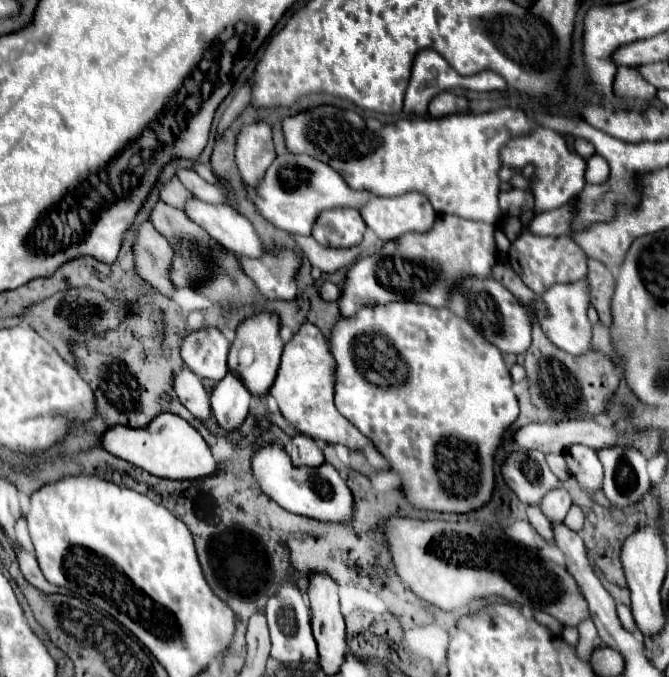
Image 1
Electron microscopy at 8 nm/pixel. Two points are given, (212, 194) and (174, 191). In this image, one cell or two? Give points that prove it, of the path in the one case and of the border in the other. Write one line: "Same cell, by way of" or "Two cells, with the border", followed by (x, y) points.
Two cells, with the border (176, 176), (195, 197)

